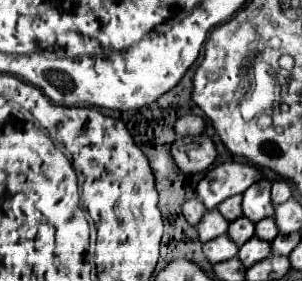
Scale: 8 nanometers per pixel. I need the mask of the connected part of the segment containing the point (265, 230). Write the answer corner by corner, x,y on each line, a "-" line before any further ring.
272,217
262,219
262,221
256,223
256,237
272,241
276,235
278,235
278,227
276,227
276,221

